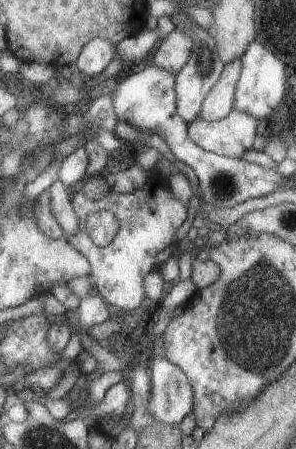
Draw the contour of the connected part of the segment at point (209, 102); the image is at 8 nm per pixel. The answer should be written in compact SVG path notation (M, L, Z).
M239 58L223 66L218 80L201 100L201 107L195 119L217 121L231 111L233 94L240 71L241 60Z

